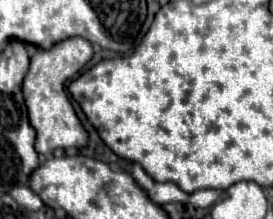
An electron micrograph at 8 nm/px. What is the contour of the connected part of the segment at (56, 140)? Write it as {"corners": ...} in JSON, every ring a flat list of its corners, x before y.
{"corners":[[71,37,65,39,51,49,37,49,37,53,31,57,31,67,29,73,25,75,23,81,23,97,29,109,29,121,37,131,35,139,35,149,41,155,51,155,57,147,67,149,67,147,77,147,83,149,87,145,87,131,83,129,79,117,75,115,75,109,67,97,65,85,71,77,75,77,91,59,93,49,91,43,81,39,81,37]]}

